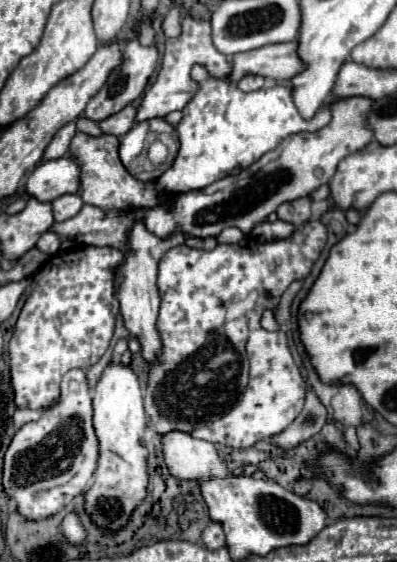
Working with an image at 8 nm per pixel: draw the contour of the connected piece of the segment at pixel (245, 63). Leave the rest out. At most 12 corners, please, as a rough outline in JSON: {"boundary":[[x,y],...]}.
{"boundary":[[297,40],[235,54],[229,80],[289,82],[303,70]]}

